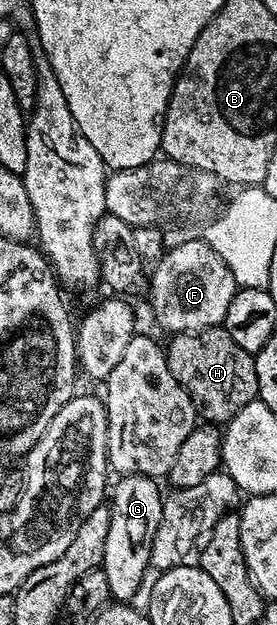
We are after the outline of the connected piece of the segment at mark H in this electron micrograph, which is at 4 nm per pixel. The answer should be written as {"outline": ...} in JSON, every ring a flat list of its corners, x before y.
{"outline":[[225,327,204,328,201,332,179,332,170,340,173,341,165,348,167,366,171,366,171,374,175,374,175,378,193,399,193,405,197,407,197,415,202,421,212,422,218,426,224,425,233,416,239,414,248,403,258,399,254,353,243,350,243,346,239,346,235,338,227,334]]}

